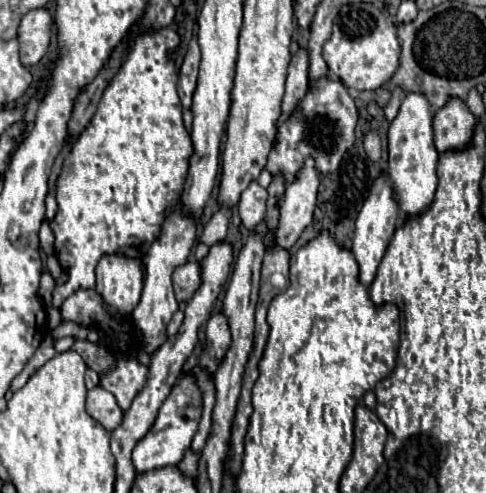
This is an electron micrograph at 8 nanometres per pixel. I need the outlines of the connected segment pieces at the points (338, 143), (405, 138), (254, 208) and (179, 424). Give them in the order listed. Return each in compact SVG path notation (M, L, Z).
M321 78L309 88L303 102L289 116L289 120L281 124L277 142L269 154L265 168L271 174L277 174L277 172L287 174L287 182L291 182L299 166L303 166L305 158L315 158L321 176L331 174L331 170L337 170L341 156L355 142L355 134L353 134L355 124L357 124L357 108L353 104L353 98L347 94L347 88L341 82Z
M409 92L405 94L401 108L395 116L395 120L389 124L389 174L391 174L391 184L395 186L395 198L399 198L399 206L403 214L419 214L427 202L431 202L437 186L437 160L439 152L433 142L433 110L425 94L419 92Z
M255 180L241 192L237 212L239 212L245 228L253 230L263 220L265 202L267 202L267 190L261 188Z
M187 374L173 386L169 398L159 408L159 414L157 414L153 426L133 448L135 472L143 474L143 472L165 468L165 466L175 466L183 458L185 450L191 446L193 434L197 432L197 426L199 426L199 420L201 420L201 390L197 388L193 376Z

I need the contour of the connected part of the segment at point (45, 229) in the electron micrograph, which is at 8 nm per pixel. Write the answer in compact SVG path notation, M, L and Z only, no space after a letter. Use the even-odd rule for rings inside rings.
M43 222L41 230L39 230L39 246L43 248L43 252L47 256L53 254L53 240L55 240L55 236L53 236L53 232L49 228L49 222Z

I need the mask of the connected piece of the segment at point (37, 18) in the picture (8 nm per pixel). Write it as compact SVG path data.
M45 8L31 10L23 16L19 24L19 36L17 36L21 44L19 58L23 66L37 64L43 58L51 42L51 24L53 20Z

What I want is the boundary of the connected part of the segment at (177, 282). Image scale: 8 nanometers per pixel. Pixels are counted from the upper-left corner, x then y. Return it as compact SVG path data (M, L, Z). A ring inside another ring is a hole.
M187 262L173 272L173 288L175 288L175 298L179 302L191 300L195 290L199 288L201 282L201 270L197 262Z

